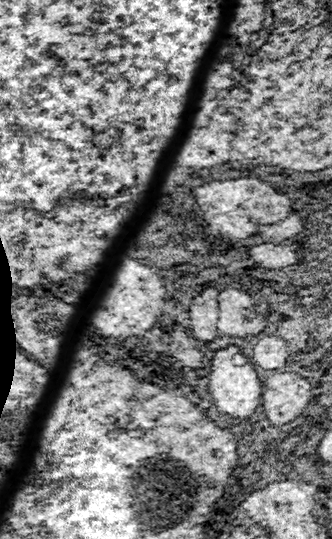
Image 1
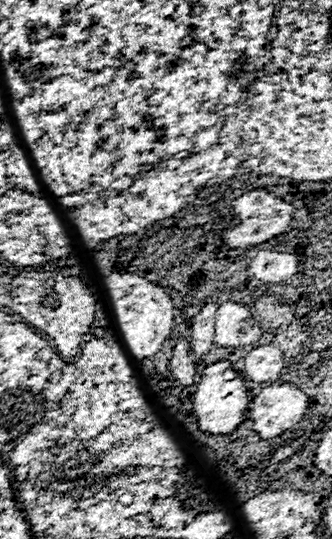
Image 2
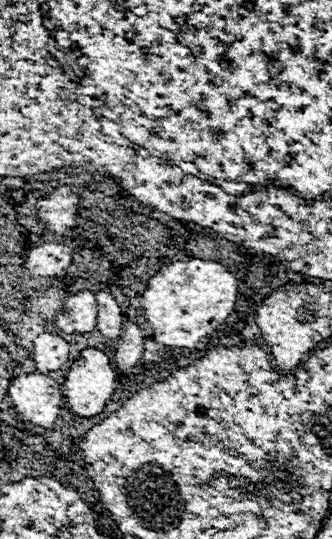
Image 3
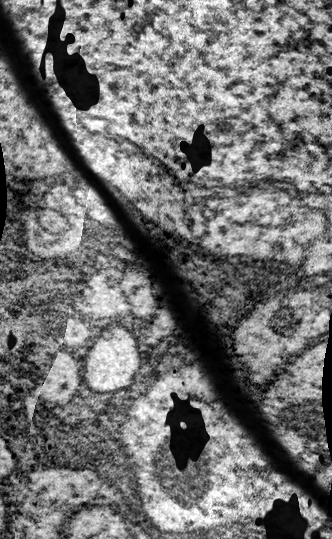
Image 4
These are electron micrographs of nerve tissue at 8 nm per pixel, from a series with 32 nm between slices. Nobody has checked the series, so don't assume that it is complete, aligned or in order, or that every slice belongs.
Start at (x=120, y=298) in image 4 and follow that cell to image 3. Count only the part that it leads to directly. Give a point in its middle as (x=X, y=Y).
(x=80, y=315)

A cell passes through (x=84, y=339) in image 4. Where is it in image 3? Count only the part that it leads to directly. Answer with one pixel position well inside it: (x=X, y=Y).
(x=51, y=353)

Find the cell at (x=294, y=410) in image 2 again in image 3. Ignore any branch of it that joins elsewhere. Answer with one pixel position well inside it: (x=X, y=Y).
(x=37, y=397)

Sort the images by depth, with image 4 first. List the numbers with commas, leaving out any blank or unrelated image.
4, 1, 2, 3

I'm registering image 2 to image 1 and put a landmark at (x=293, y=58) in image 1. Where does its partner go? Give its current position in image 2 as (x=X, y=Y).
(x=296, y=73)

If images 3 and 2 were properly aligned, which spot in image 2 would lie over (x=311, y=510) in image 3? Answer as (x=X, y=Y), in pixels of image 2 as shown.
(x=35, y=501)

